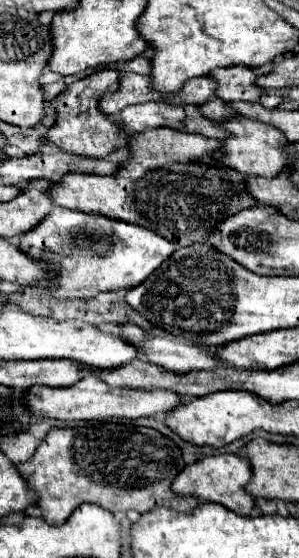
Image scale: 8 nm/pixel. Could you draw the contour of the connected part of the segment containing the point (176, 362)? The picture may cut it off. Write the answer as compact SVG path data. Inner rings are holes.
M122 324L120 336L128 344L144 352L148 362L168 372L184 374L190 370L208 370L218 364L210 354L206 354L204 350L198 350L198 346L152 336L150 332L144 332L136 324Z

